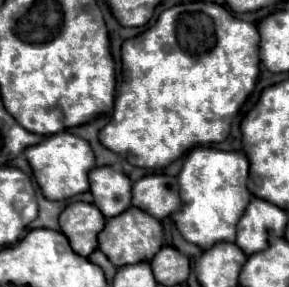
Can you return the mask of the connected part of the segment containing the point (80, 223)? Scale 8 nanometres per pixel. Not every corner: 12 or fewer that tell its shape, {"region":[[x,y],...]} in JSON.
{"region":[[76,201],[60,213],[60,231],[88,257],[106,219]]}

